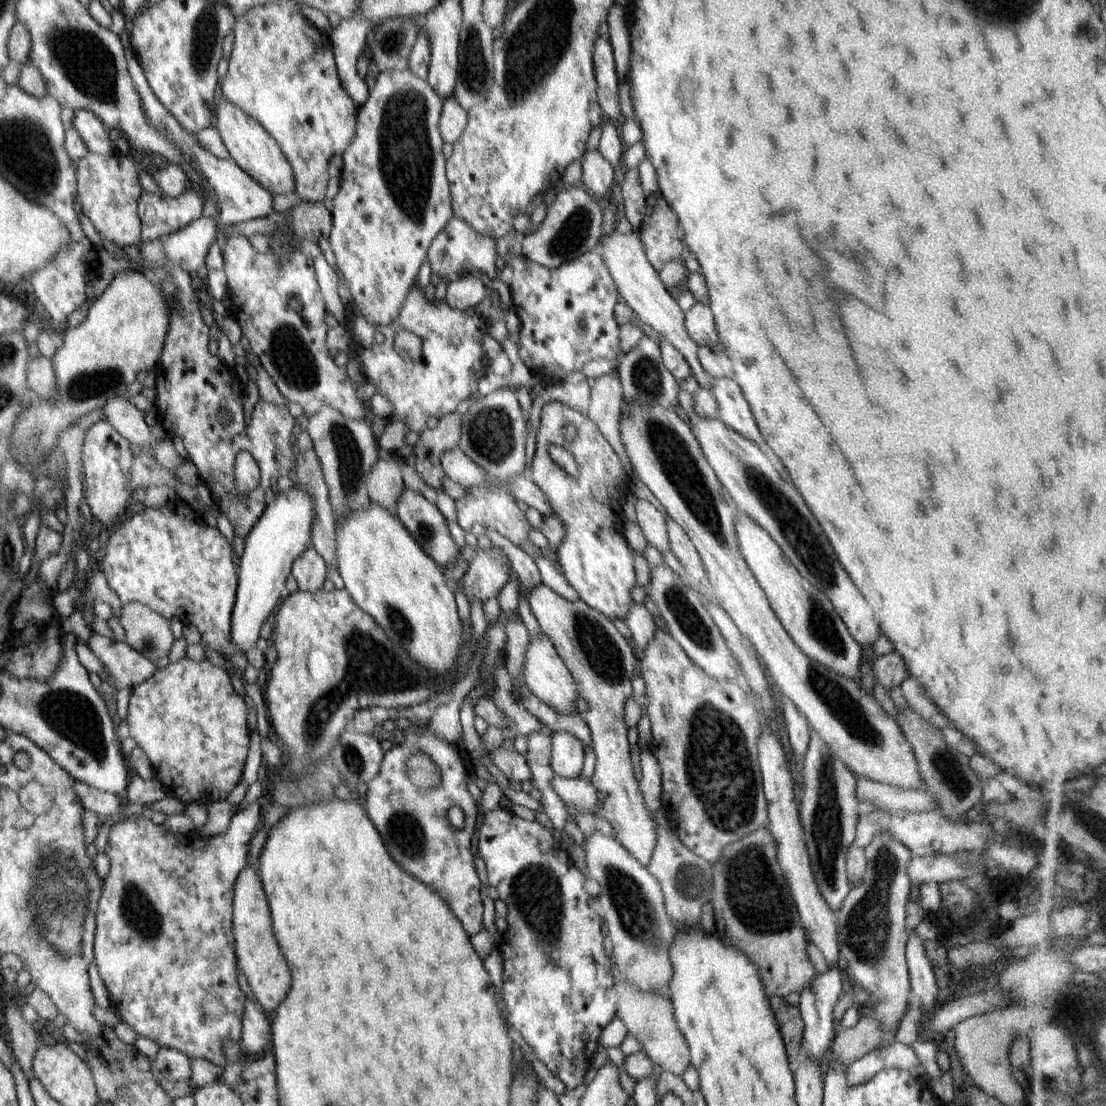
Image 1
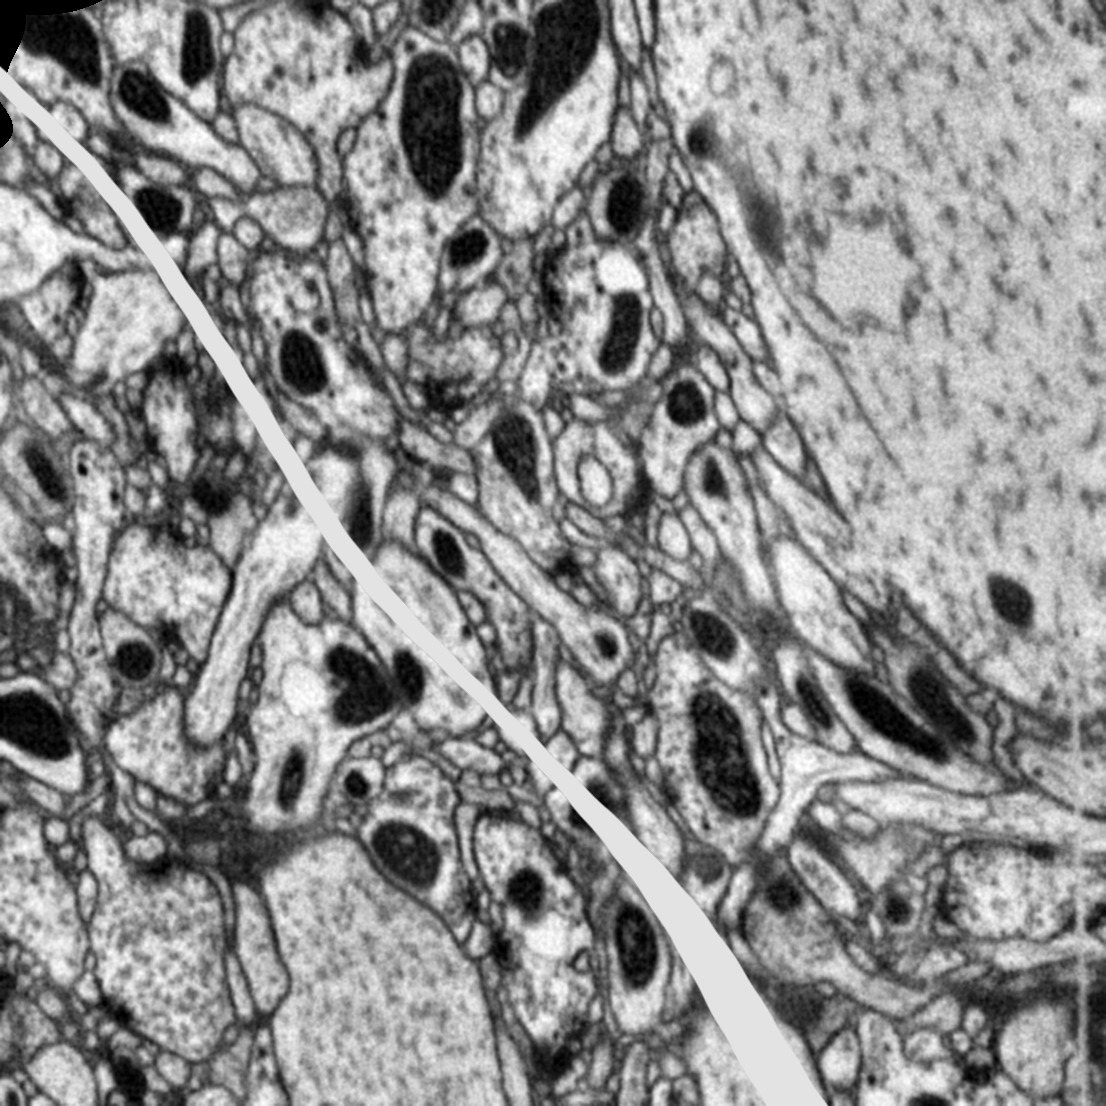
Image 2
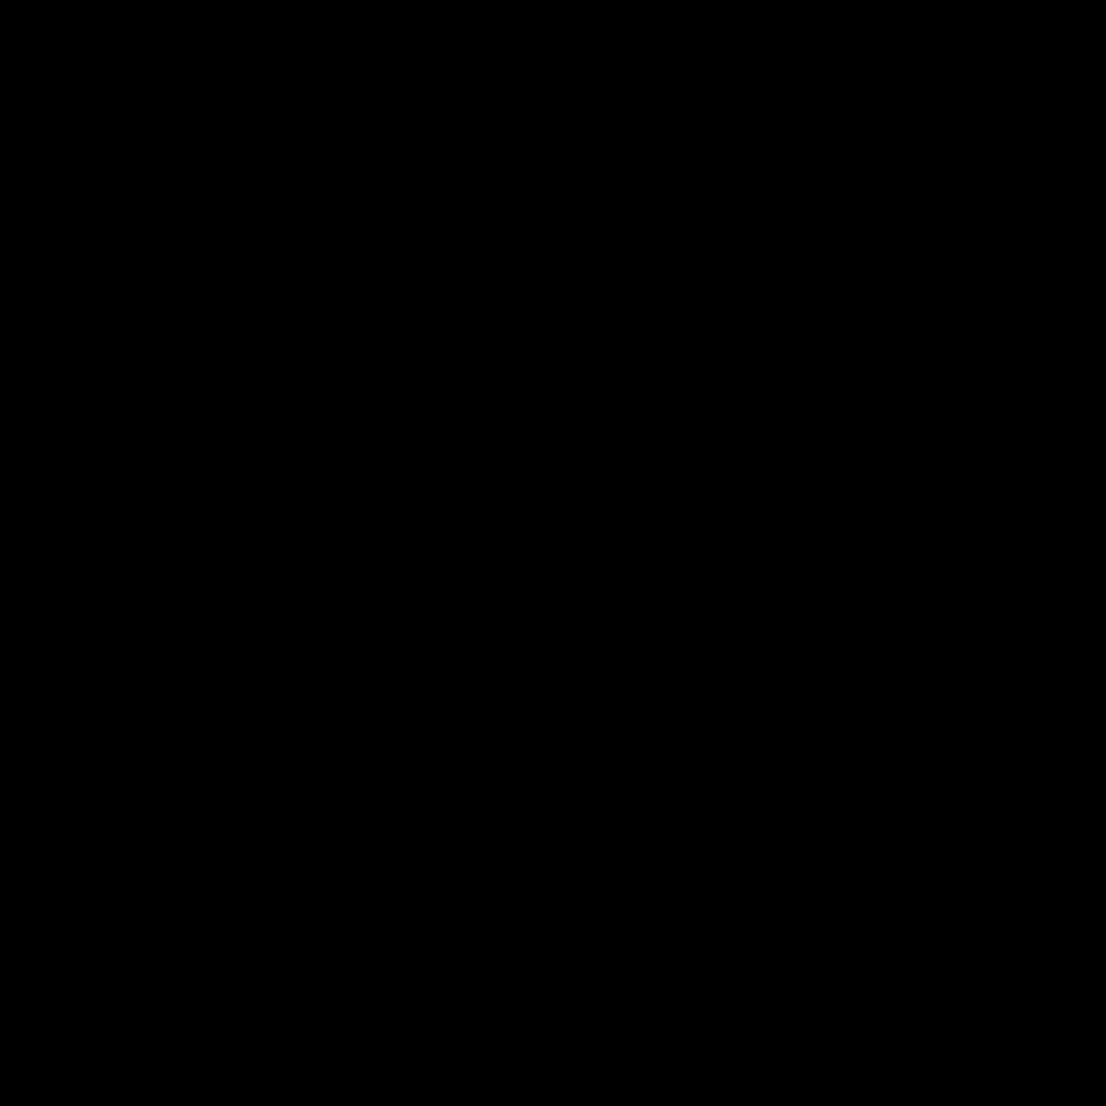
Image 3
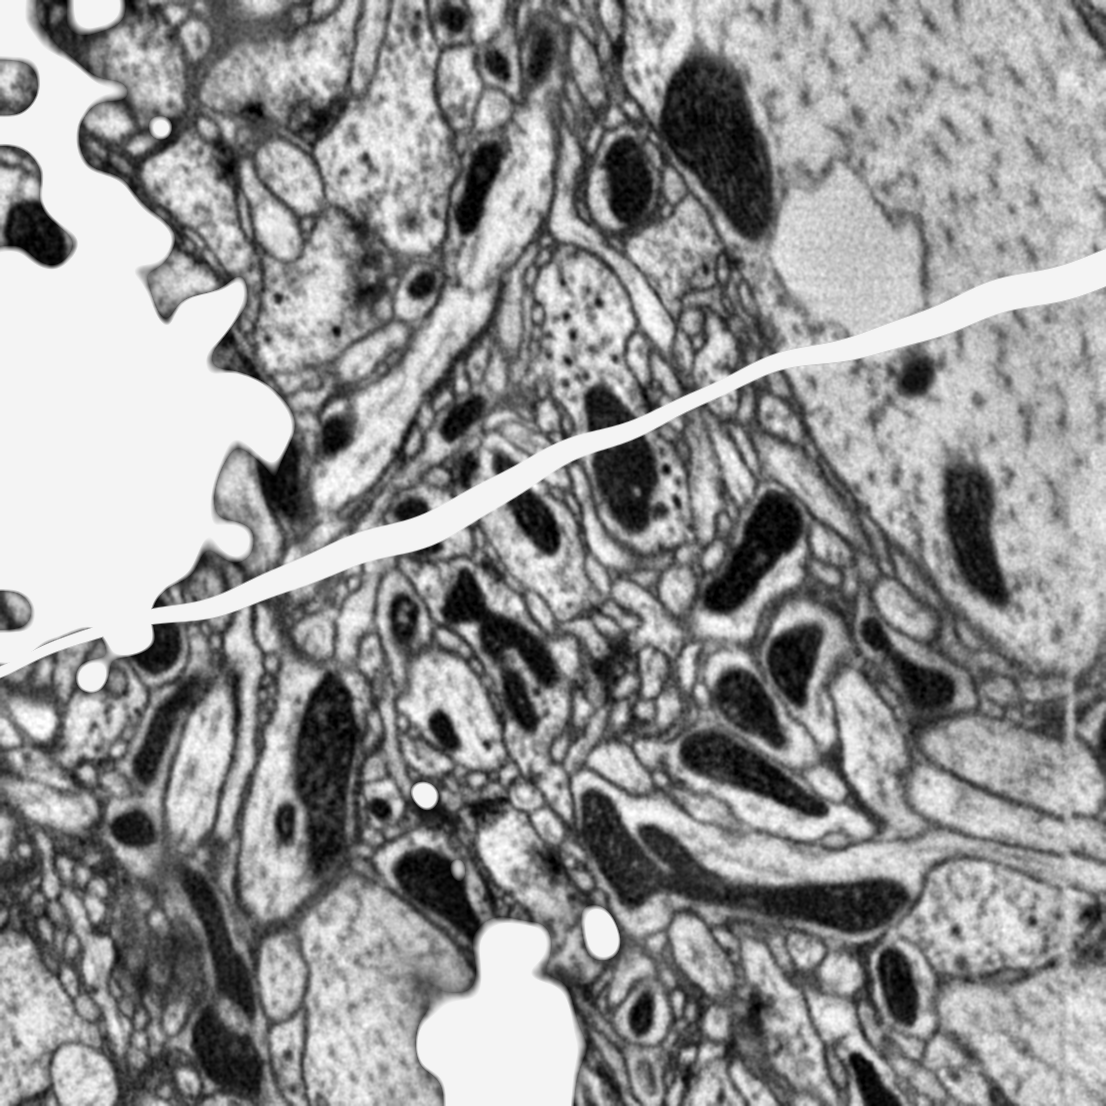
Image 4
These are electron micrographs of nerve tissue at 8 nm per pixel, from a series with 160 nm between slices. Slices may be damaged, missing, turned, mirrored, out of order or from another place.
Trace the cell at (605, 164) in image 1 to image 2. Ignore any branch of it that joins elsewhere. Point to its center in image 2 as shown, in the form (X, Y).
(625, 140)

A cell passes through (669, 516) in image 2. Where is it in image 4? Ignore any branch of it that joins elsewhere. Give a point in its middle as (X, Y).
(677, 589)

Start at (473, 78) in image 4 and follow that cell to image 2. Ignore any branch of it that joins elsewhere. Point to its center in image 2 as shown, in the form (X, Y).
(473, 54)

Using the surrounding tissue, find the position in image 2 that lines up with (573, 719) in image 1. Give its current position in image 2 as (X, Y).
(570, 707)

